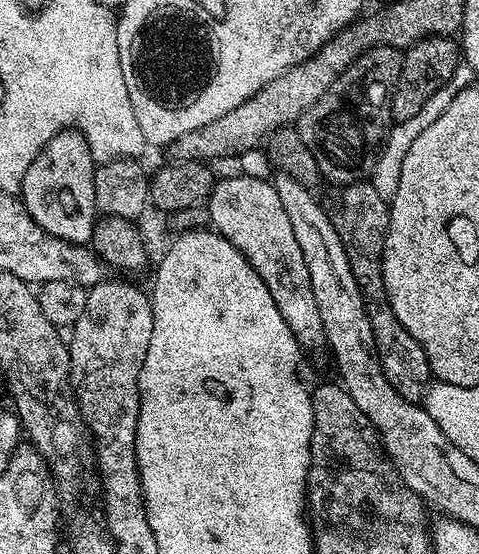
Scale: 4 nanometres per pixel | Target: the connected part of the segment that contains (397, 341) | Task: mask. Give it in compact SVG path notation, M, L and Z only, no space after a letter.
M366 180L347 182L331 190L334 191L324 198L326 214L333 220L338 230L356 280L365 288L364 293L367 299L373 300L369 307L370 323L374 333L374 346L378 351L378 357L382 360L382 370L388 376L392 388L400 392L400 396L404 396L409 402L421 403L432 382L428 356L424 348L420 348L420 344L412 340L412 336L400 324L400 320L396 320L389 301L379 296L374 302L374 297L380 294L382 253L390 223L387 199L382 198L380 192L376 192L376 188Z

